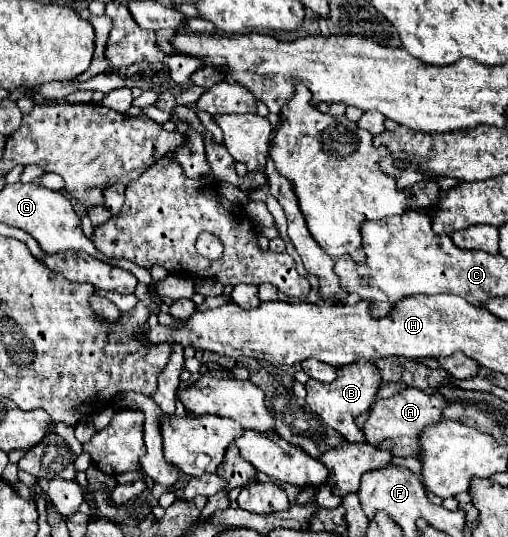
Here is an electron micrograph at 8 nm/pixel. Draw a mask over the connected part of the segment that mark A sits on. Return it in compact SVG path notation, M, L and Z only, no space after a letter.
M405 388L397 396L391 396L391 400L377 400L371 408L371 414L367 418L367 424L363 428L365 438L373 446L381 446L383 440L393 440L395 442L395 456L401 458L419 458L421 446L419 446L419 436L427 426L433 426L441 422L443 418L443 408L447 406L447 400L439 394L427 394L417 388Z

